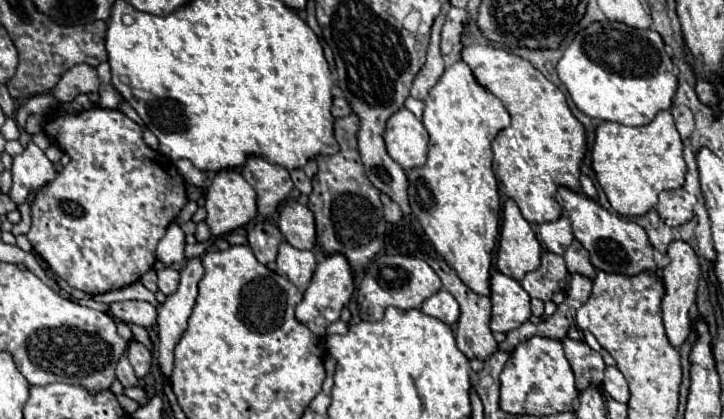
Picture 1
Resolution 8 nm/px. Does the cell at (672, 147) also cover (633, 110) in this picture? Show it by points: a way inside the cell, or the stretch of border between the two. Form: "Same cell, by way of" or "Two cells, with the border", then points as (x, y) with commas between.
Two cells, with the border (599, 122), (612, 121), (615, 123), (621, 123), (621, 125), (628, 125), (633, 127), (647, 126), (657, 116), (657, 113), (669, 110)

